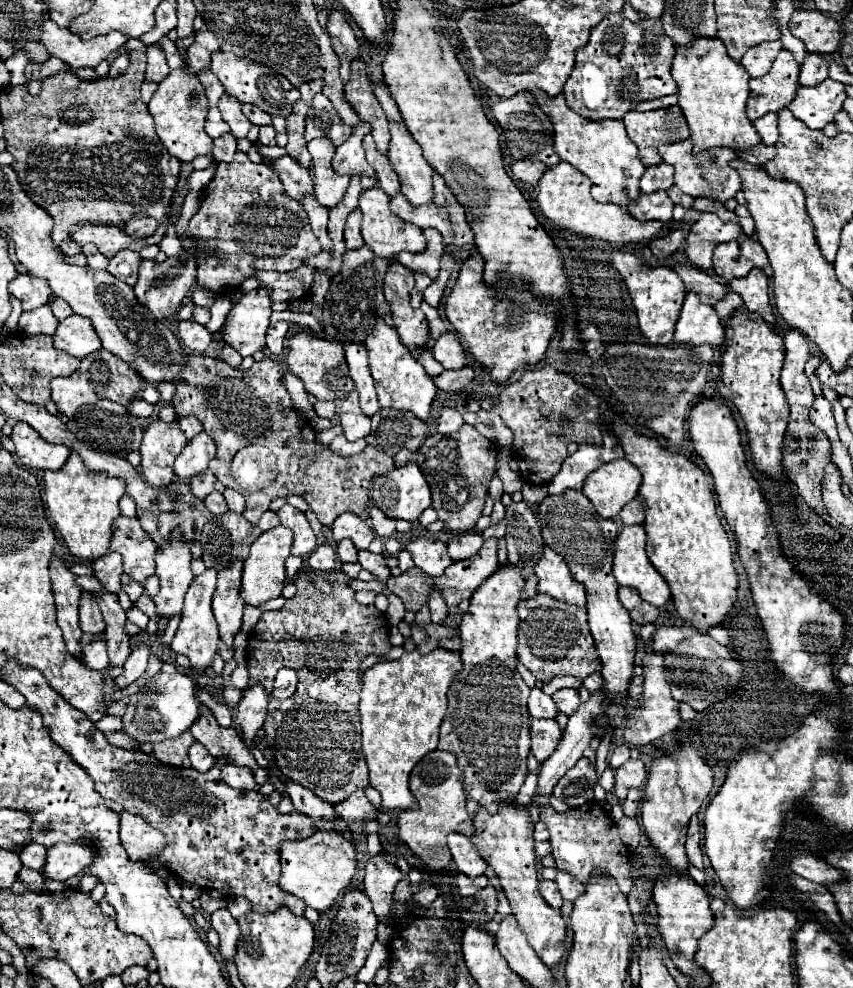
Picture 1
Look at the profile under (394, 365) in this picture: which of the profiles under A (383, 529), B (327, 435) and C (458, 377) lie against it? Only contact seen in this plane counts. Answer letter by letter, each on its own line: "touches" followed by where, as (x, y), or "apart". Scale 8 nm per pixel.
A: apart
B: apart
C: touches (434, 383)

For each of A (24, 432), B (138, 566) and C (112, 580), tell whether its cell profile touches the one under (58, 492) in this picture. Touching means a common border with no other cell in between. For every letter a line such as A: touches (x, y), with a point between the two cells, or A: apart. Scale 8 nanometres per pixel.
A: touches (60, 467)
B: touches (111, 531)
C: touches (100, 557)

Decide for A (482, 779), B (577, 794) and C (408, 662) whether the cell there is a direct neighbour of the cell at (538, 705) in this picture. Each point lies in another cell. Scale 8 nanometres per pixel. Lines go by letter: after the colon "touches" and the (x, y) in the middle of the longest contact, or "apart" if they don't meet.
A: touches (527, 704)
B: apart
C: apart

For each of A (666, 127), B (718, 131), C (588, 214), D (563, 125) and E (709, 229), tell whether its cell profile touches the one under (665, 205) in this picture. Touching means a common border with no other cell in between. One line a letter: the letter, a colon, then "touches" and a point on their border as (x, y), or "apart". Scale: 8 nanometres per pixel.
A: apart
B: apart
C: touches (644, 220)
D: touches (635, 201)
E: apart

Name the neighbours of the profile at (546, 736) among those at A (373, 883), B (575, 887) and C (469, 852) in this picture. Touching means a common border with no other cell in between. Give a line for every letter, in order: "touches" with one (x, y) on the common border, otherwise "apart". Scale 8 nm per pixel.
A: apart
B: apart
C: apart

